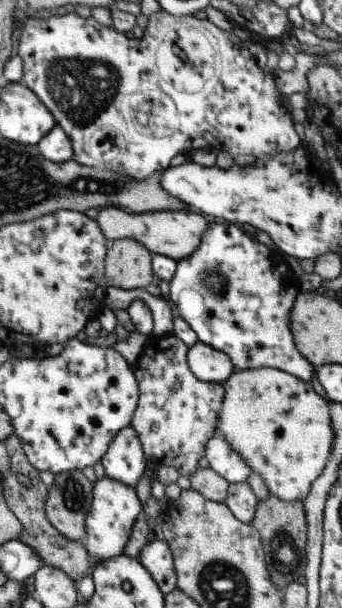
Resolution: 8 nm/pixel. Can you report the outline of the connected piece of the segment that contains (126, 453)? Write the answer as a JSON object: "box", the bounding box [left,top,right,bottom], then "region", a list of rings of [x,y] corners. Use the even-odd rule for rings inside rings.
{"box":[101,426,145,487],"region":[[[130,426],[119,431],[101,461],[106,477],[135,487],[145,473],[145,454],[135,428]]]}

